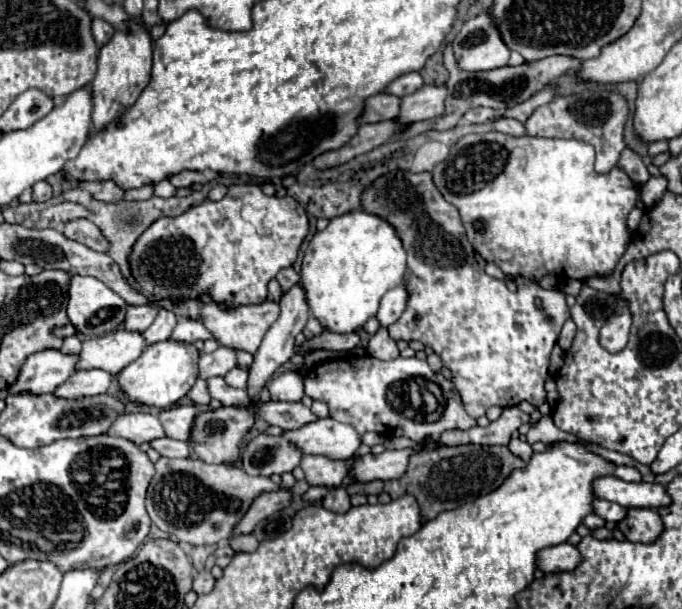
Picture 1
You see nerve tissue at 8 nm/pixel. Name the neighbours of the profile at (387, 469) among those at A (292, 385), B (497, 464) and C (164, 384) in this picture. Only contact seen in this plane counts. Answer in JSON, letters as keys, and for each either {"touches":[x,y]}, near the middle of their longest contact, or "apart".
{"A":"apart","B":{"touches":[405,471]},"C":"apart"}

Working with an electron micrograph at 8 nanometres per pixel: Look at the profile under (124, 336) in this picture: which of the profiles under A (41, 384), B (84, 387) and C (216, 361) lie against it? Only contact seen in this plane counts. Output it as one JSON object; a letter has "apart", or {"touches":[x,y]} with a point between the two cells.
{"A":{"touches":[78,361]},"B":{"touches":[96,367]},"C":"apart"}

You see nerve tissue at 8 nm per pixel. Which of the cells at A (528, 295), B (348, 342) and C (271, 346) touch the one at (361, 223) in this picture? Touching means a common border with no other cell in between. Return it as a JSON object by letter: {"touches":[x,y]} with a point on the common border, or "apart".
{"A":{"touches":[398,235]},"B":{"touches":[339,332]},"C":{"touches":[305,296]}}

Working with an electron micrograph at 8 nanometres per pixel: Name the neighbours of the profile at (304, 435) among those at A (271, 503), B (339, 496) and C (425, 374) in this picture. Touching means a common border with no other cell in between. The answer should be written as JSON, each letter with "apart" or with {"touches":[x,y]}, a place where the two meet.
{"A":"apart","B":"apart","C":{"touches":[346,423]}}

